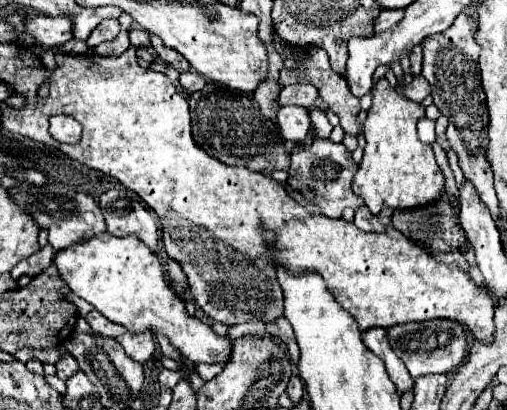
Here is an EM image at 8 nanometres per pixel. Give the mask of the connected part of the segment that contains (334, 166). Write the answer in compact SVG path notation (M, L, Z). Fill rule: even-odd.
M312 135L310 145L296 145L292 149L292 165L288 171L288 185L294 191L300 191L310 203L318 205L326 217L342 217L346 207L358 209L362 199L352 191L352 179L358 171L358 165L352 159L352 153L344 143L334 143L330 139L320 139Z

